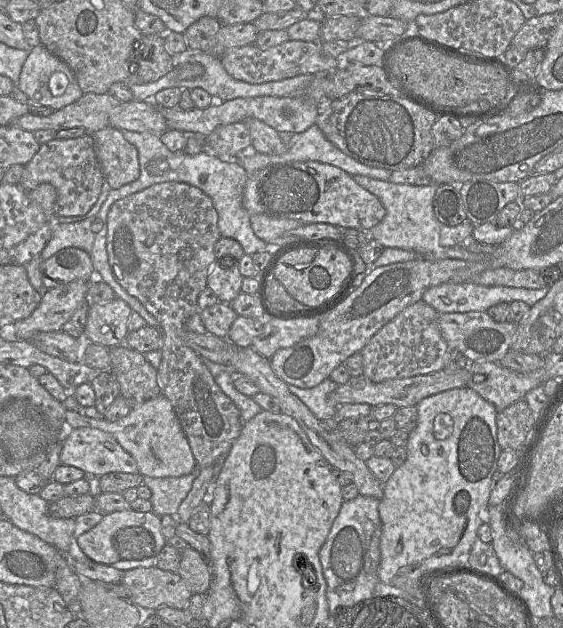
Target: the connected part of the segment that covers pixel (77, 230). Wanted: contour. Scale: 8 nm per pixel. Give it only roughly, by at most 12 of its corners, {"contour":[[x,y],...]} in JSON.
{"contour":[[91,217],[54,222],[52,237],[40,253],[44,261],[59,250],[90,254],[96,235]]}

